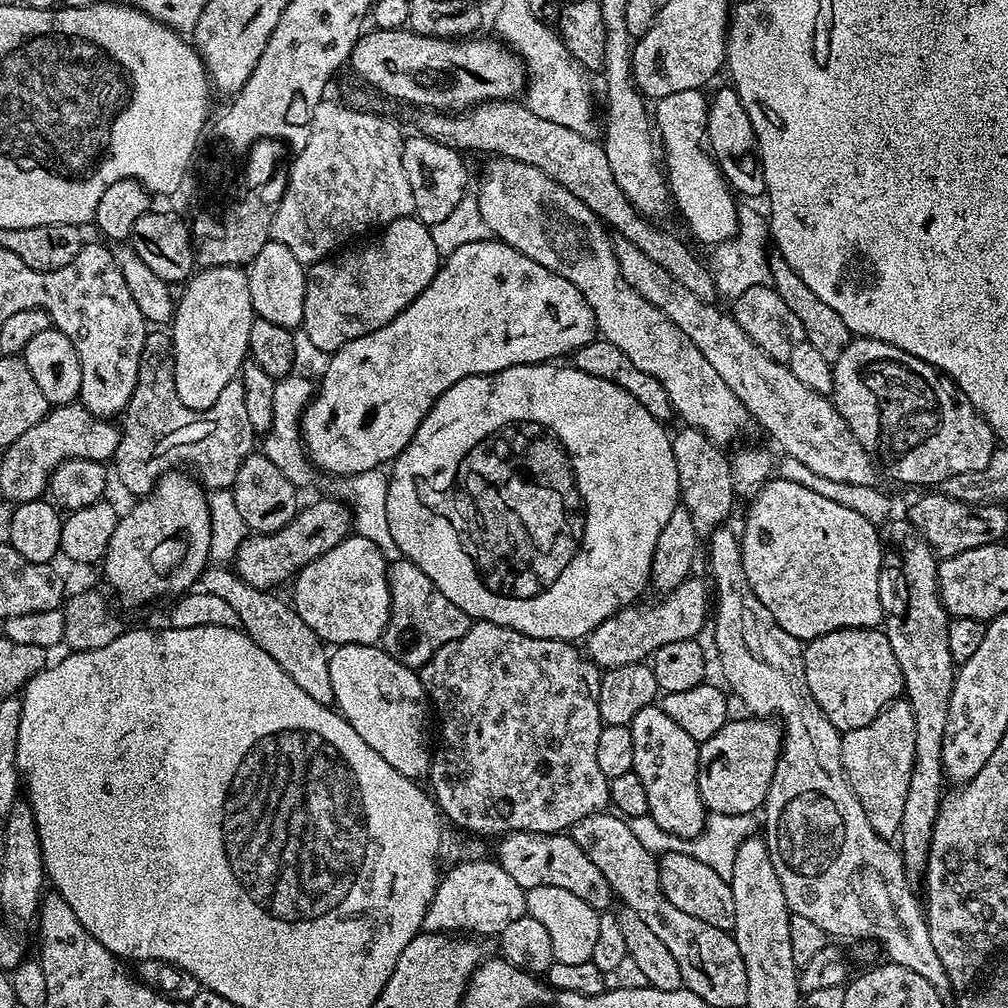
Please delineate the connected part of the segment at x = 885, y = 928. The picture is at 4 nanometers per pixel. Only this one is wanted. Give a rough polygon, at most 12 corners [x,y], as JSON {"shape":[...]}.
{"shape":[[707,537],[723,683],[784,744],[762,832],[792,916],[942,994],[904,859],[866,819],[804,649]]}

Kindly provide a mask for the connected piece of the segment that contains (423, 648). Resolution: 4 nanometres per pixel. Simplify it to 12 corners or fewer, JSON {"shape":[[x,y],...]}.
{"shape":[[414,562],[388,565],[382,647],[423,668],[474,623]]}

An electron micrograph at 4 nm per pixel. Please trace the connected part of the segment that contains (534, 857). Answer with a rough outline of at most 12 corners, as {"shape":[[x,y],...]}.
{"shape":[[510,832],[495,859],[525,890],[558,886],[597,910],[612,887],[571,835]]}

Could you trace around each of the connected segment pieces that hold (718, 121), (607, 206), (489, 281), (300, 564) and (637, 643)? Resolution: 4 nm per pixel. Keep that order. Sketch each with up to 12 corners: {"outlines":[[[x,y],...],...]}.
{"outlines":[[[736,89],[711,93],[706,144],[733,193],[767,193]],[[523,102],[415,113],[419,135],[545,172],[702,302],[716,277],[647,220],[600,140]],[[489,238],[331,353],[300,419],[336,478],[454,382],[597,339],[578,286]],[[339,498],[245,539],[234,571],[279,589],[353,531]],[[693,574],[657,604],[629,606],[586,638],[601,670],[694,639],[710,588]]]}

